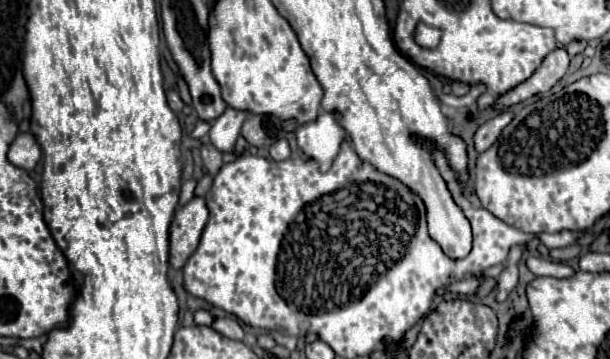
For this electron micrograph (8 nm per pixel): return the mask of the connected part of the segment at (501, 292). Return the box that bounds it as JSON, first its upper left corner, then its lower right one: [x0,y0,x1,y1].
[498,244,524,302]

